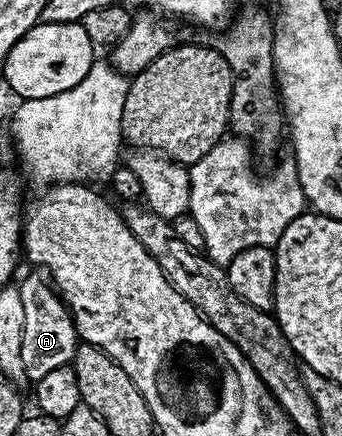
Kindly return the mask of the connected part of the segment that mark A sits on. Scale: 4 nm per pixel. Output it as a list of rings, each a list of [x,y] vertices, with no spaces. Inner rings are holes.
[[[30,274],[18,286],[21,303],[24,304],[25,321],[20,356],[24,360],[24,372],[31,383],[39,382],[48,372],[73,363],[74,353],[80,343],[70,307],[63,302],[58,291],[45,277]]]

